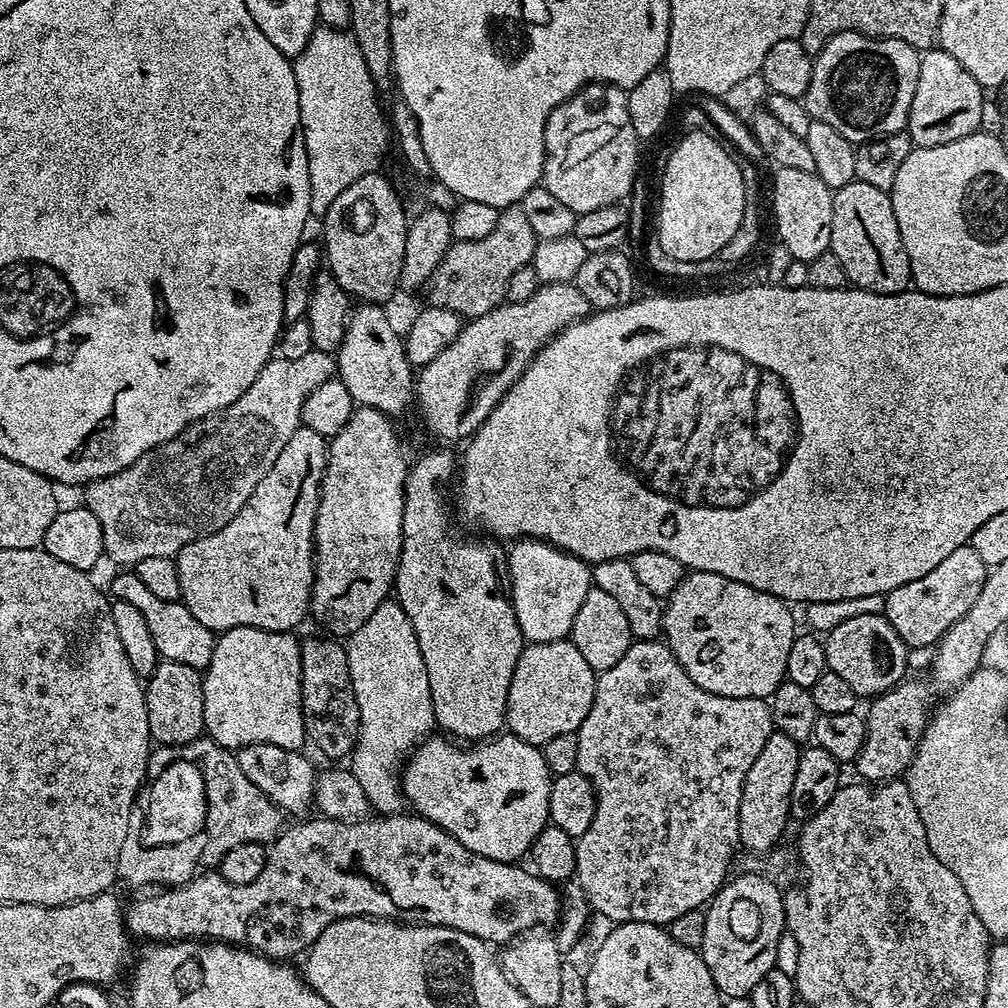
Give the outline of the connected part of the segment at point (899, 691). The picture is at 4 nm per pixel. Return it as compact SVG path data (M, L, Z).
M905 679L891 692L883 692L875 697L866 711L866 738L854 768L861 781L883 782L903 777L910 762L918 754L920 740L924 737L924 728L928 725L933 711L932 688L924 680Z

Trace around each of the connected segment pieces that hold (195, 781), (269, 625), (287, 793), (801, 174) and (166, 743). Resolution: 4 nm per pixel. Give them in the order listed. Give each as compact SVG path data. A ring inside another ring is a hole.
M175 760L170 766L159 769L156 778L145 787L146 812L141 842L148 847L172 845L188 840L203 831L208 803L205 794L205 779L201 770L189 760Z
M301 426L290 442L266 470L266 478L254 486L246 506L214 534L198 538L176 555L180 600L211 632L229 632L231 628L257 628L271 632L292 632L309 615L312 584L316 580L316 515L320 501L320 483L328 465L328 440L314 430Z
M247 744L241 748L235 749L234 755L238 766L242 766L242 774L246 774L246 778L250 778L250 782L254 782L254 786L258 786L258 790L262 790L262 794L266 794L266 798L270 802L274 802L281 812L292 818L300 818L305 815L304 811L309 807L313 807L316 798L316 777L318 768L315 768L310 761L304 757L305 753L300 750L291 748L283 748L282 746L274 746L273 744Z
M776 168L774 174L776 177L772 180L772 212L776 215L776 228L780 231L779 243L786 246L794 260L807 262L818 258L818 254L829 251L833 189L827 188L815 172Z
M160 660L147 677L144 684L144 701L146 714L153 741L166 748L177 748L179 744L188 744L191 740L199 740L205 735L204 731L204 677L201 669L182 666L182 662Z

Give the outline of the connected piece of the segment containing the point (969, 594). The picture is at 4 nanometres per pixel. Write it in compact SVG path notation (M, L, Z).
M971 546L954 550L954 554L942 558L930 574L922 574L922 578L914 578L914 582L906 582L887 593L882 615L888 619L890 626L894 626L894 630L898 630L898 638L902 638L909 649L935 645L947 634L950 626L954 626L954 622L958 622L958 618L962 618L974 602L978 602L978 594L982 594L989 571L989 565L974 554Z

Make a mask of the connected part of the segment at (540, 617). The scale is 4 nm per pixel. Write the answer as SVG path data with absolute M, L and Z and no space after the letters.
M520 538L507 549L508 583L512 593L512 605L514 614L518 618L520 633L529 644L538 642L554 642L563 640L569 635L574 626L574 618L586 598L586 594L592 587L592 568L588 561L580 560L568 552L549 544L546 540L534 540Z

